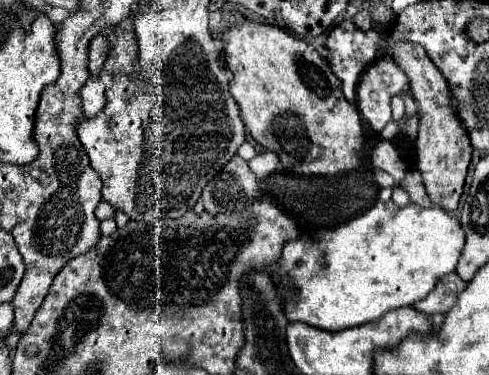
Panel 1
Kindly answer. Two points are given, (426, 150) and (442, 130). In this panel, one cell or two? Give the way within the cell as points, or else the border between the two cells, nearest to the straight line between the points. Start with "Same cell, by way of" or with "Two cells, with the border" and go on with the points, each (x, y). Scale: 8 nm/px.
Same cell, by way of (434, 140)

